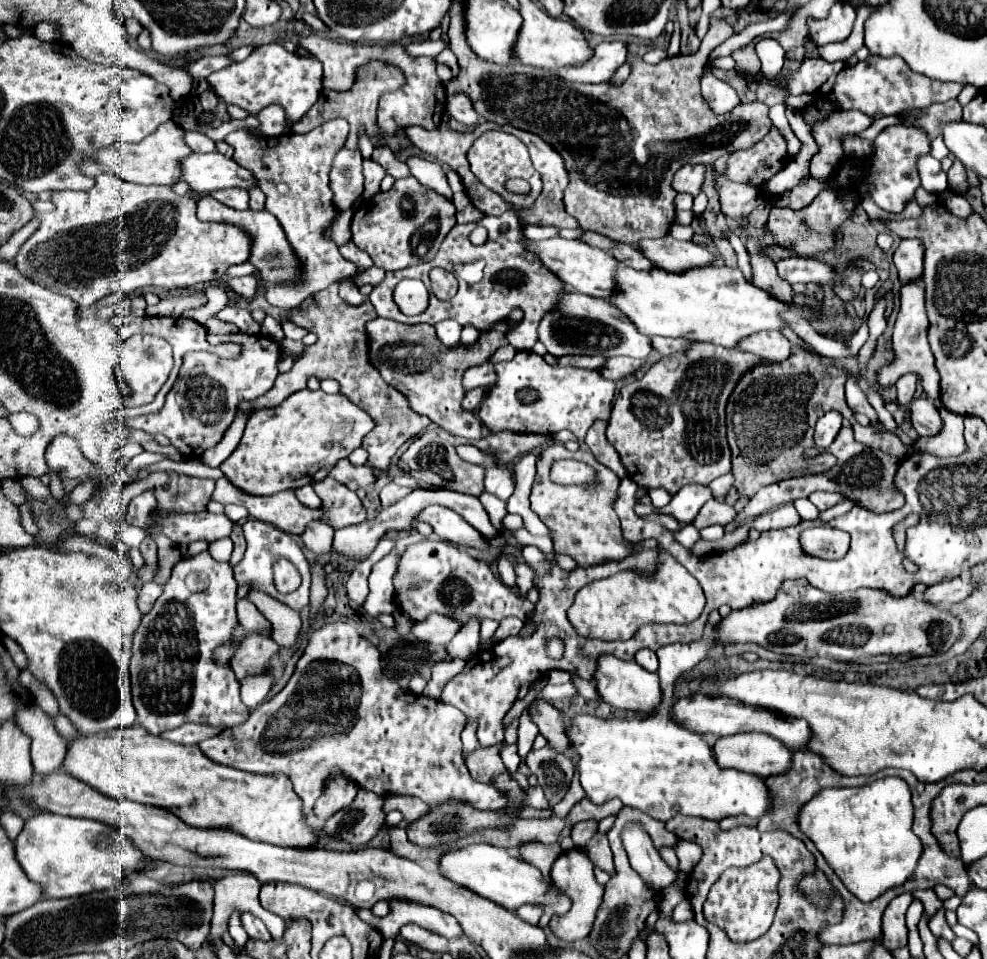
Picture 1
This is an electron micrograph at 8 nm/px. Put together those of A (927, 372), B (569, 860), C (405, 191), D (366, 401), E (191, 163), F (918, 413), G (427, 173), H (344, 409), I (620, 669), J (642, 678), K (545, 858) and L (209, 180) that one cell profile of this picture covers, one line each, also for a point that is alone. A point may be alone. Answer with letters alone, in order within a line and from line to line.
A
B
C
D
E L
F
G
H
I J
K

